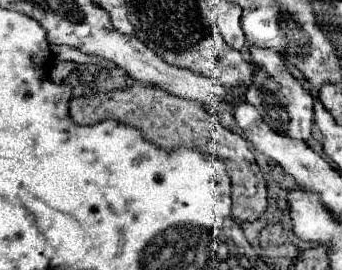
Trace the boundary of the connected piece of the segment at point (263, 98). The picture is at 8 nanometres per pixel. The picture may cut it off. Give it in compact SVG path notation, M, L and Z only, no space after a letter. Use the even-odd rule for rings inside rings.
M251 46L251 62L257 64L257 84L249 86L249 92L245 94L247 102L257 108L257 112L271 126L271 130L283 136L291 136L295 140L309 140L313 128L313 98L309 90L305 90L295 80L277 50Z

